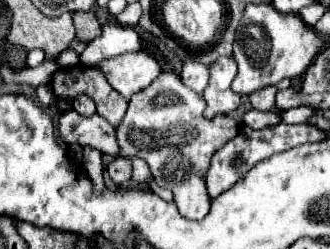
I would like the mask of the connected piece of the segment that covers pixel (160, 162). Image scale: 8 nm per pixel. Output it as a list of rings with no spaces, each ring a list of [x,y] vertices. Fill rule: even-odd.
[[[162,72],[146,90],[136,94],[128,102],[128,110],[120,126],[116,128],[120,154],[122,156],[138,156],[148,162],[150,172],[158,186],[170,188],[174,192],[174,202],[180,214],[188,220],[202,220],[210,212],[210,196],[206,192],[206,172],[210,168],[210,160],[226,140],[232,140],[238,132],[238,122],[228,116],[216,116],[214,120],[204,118],[204,98],[182,84],[182,80],[174,72]]]

